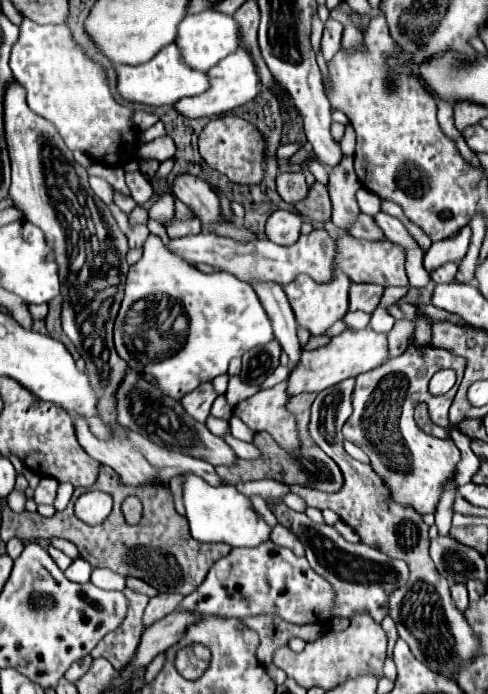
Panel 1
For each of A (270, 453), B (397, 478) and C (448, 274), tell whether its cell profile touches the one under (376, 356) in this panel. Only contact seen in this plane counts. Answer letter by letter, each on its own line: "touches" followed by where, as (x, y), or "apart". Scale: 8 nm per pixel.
A: touches (303, 392)
B: touches (373, 368)
C: apart

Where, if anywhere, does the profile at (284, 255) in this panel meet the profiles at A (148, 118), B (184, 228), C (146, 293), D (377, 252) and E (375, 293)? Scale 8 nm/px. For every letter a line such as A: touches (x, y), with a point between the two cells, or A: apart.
A: apart
B: touches (186, 234)
C: touches (179, 257)
D: touches (335, 252)
E: apart

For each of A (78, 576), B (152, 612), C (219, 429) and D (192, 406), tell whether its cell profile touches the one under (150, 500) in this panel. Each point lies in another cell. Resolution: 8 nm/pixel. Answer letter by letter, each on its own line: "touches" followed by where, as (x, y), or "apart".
A: touches (87, 561)
B: touches (172, 592)
C: apart
D: apart

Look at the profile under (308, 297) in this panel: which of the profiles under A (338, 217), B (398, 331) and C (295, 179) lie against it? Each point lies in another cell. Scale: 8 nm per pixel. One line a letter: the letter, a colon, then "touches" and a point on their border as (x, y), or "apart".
A: apart
B: apart
C: apart

